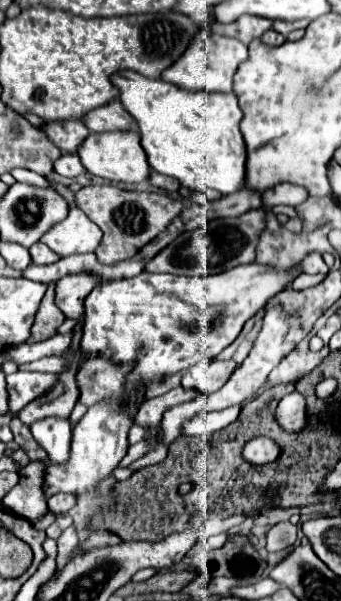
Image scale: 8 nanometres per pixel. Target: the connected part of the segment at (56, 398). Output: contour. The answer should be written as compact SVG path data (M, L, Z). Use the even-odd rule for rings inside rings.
M83 319L77 321L77 325L73 327L73 341L69 347L69 355L65 357L67 363L67 371L59 373L55 385L43 393L41 397L29 401L17 415L17 419L21 419L25 425L35 423L37 419L49 417L49 415L57 415L57 417L69 417L71 409L77 403L77 385L75 385L75 371L77 371L77 363L79 363L79 343L81 343L81 329L83 329Z

